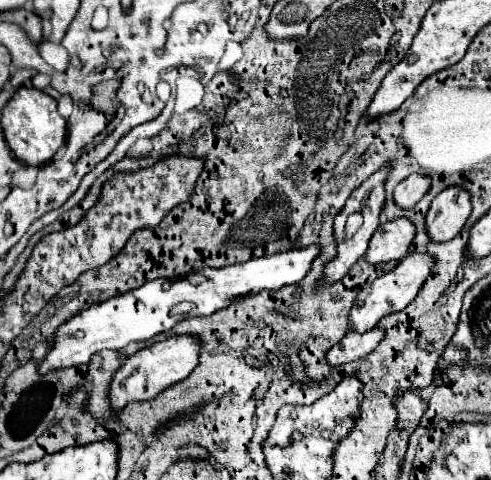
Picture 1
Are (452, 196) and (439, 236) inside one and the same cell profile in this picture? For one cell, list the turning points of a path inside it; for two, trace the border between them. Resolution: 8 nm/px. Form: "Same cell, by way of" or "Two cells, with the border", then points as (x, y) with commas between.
Same cell, by way of (446, 215)

